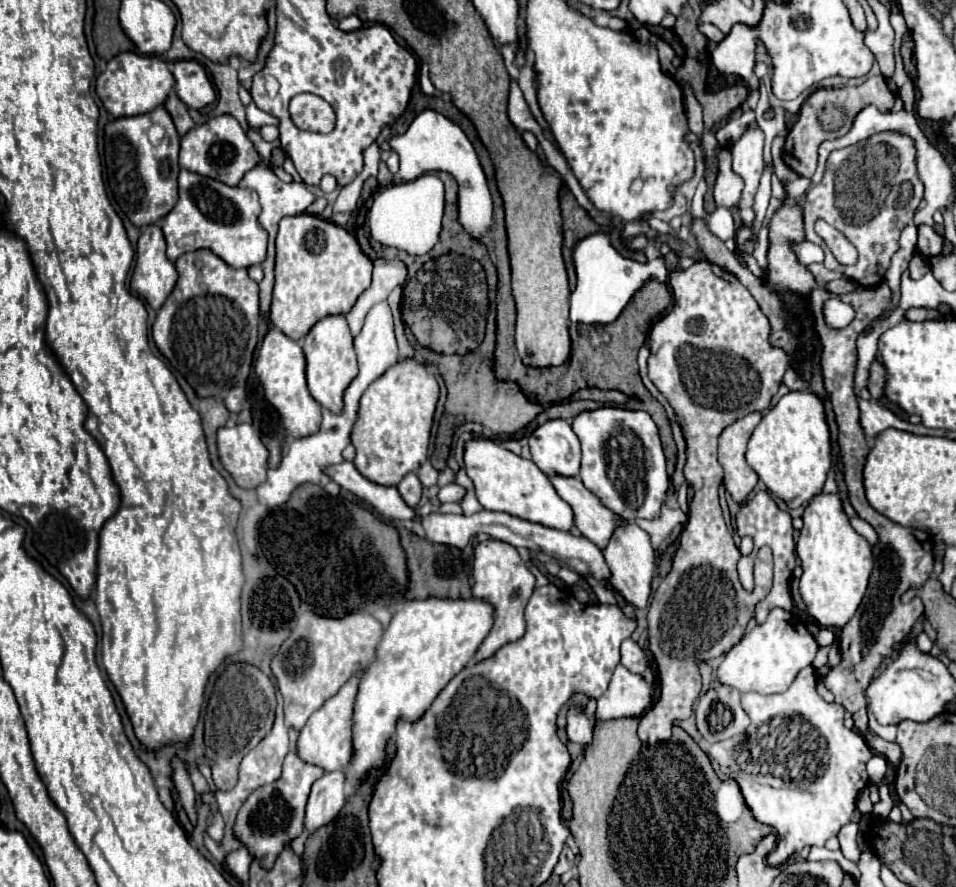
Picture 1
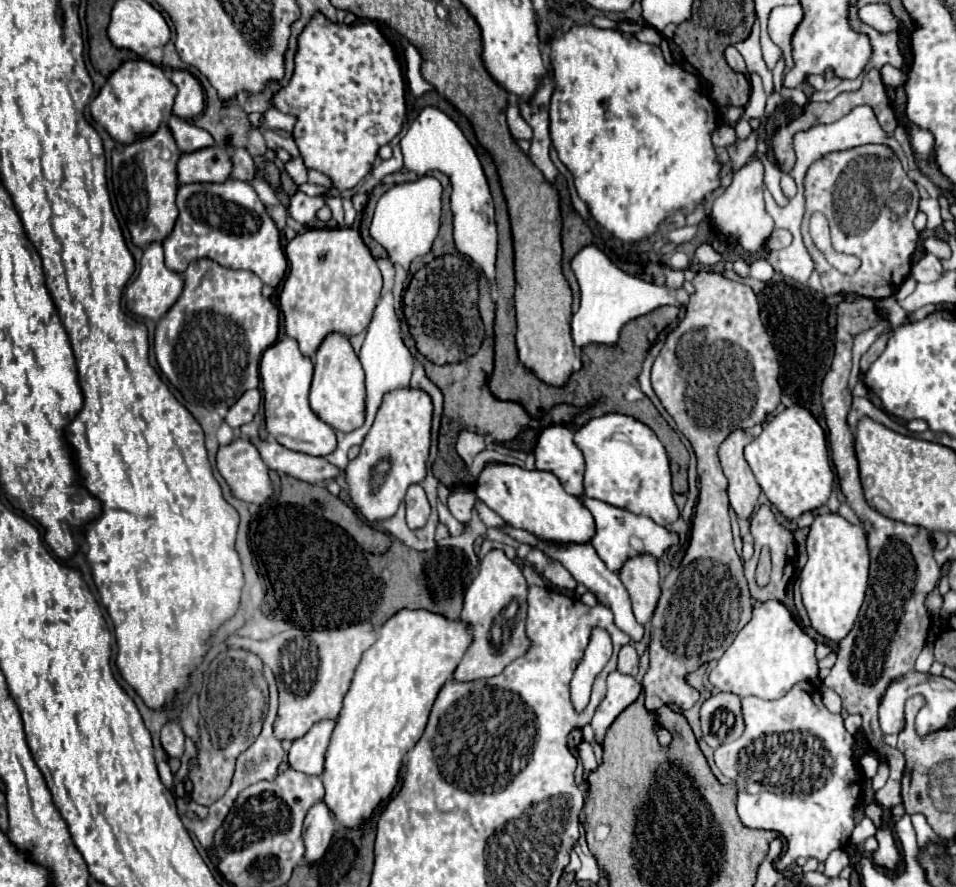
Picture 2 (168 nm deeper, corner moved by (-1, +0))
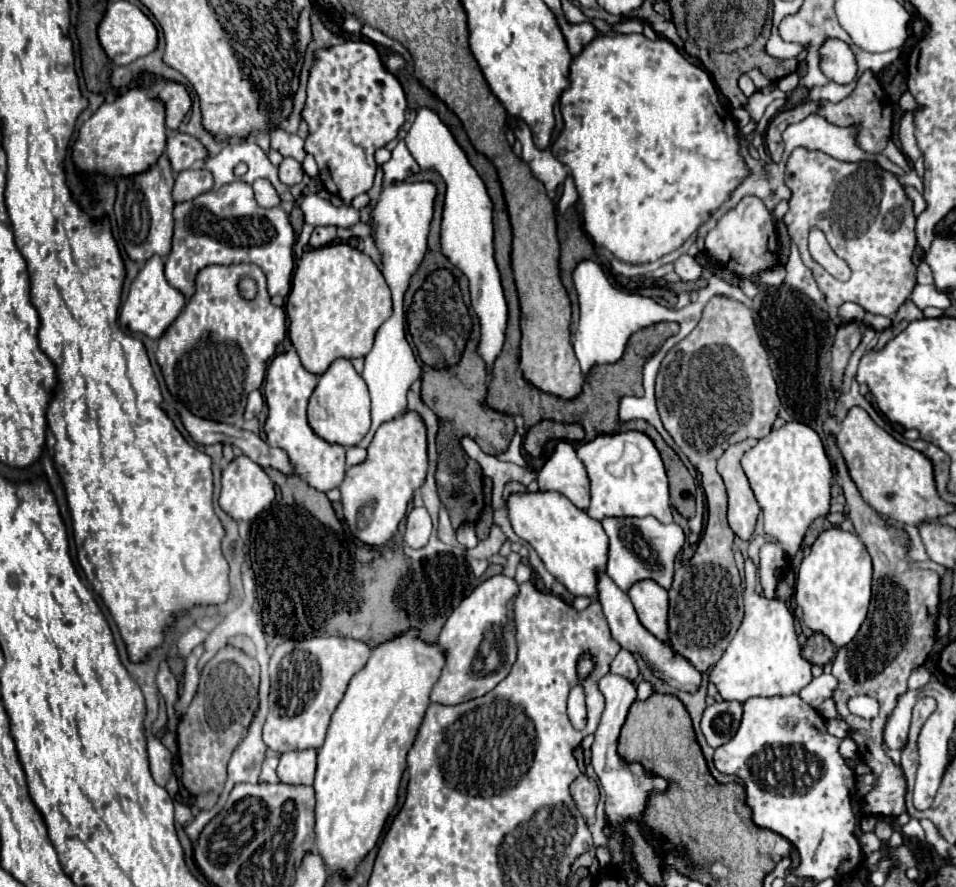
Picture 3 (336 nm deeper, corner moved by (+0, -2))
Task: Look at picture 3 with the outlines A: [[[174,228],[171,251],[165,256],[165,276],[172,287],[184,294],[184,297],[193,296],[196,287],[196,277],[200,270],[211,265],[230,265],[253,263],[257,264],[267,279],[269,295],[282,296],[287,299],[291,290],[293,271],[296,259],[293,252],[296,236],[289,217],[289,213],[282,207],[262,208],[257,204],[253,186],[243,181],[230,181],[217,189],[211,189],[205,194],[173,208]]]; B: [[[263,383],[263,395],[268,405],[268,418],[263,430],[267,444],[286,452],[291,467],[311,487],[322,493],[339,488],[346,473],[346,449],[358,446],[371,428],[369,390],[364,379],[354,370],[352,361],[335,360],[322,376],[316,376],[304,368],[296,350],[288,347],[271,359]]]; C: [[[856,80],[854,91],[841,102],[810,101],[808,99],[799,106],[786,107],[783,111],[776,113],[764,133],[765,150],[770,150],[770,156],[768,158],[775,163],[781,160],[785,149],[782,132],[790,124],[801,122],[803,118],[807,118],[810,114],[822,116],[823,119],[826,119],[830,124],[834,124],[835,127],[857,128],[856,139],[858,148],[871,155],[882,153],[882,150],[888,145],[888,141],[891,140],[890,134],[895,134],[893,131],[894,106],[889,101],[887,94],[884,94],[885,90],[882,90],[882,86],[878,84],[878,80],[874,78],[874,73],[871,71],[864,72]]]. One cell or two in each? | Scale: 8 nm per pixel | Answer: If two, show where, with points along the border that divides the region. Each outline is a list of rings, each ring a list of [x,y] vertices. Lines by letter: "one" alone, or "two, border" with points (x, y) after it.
A: one
B: two, border (319, 376), (308, 399), (307, 422), (316, 435), (345, 449)
C: one

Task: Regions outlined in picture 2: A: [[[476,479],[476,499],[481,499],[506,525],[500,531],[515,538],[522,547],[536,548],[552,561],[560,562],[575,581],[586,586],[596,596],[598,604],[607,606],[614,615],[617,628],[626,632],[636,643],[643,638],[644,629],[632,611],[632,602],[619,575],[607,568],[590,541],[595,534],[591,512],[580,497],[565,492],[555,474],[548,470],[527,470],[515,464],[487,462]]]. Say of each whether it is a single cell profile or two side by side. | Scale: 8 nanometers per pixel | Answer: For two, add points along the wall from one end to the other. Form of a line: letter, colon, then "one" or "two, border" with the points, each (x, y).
A: two, border (506, 524), (521, 527), (538, 537), (550, 541), (589, 543)

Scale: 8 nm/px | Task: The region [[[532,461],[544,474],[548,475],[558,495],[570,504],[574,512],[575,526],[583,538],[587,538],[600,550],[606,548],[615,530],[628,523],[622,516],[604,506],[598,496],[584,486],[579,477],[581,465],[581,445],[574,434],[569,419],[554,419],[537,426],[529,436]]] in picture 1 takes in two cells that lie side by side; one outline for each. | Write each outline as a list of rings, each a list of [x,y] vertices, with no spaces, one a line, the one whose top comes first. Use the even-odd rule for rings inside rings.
[[[554,419],[537,426],[529,436],[532,461],[544,474],[579,475],[581,445],[569,419]]]
[[[550,475],[549,478],[558,495],[570,504],[577,530],[600,550],[606,548],[618,527],[628,523],[629,520],[604,506],[600,498],[584,486],[579,475]]]

